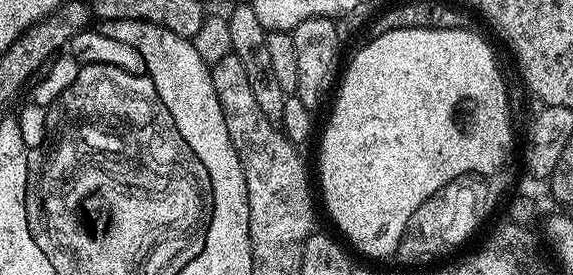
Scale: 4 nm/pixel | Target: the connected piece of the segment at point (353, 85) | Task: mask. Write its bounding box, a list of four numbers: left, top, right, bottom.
[319,27,515,259]

